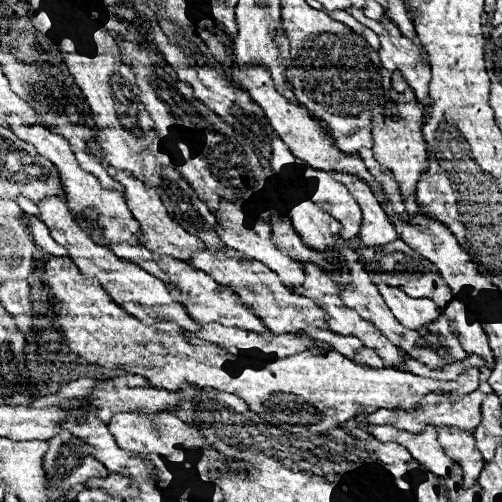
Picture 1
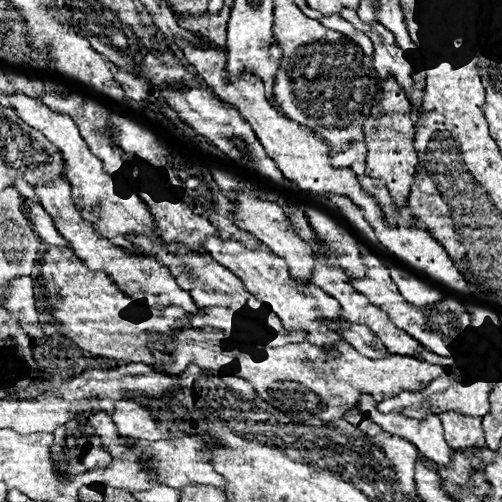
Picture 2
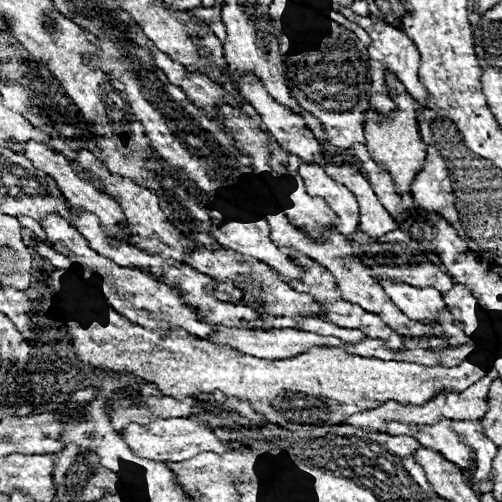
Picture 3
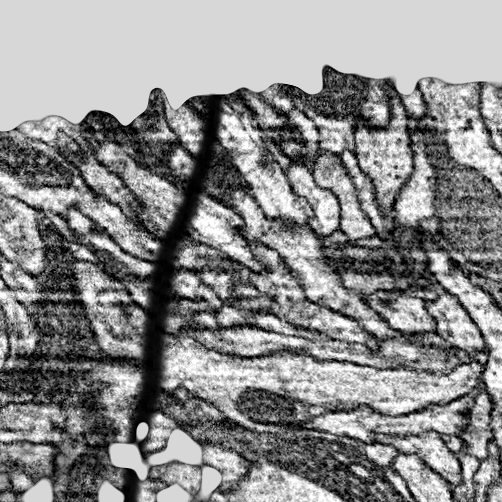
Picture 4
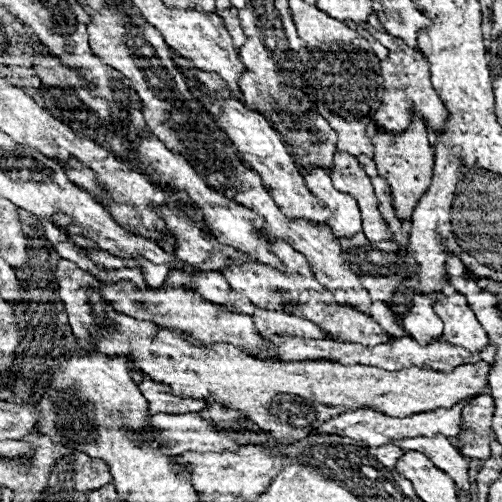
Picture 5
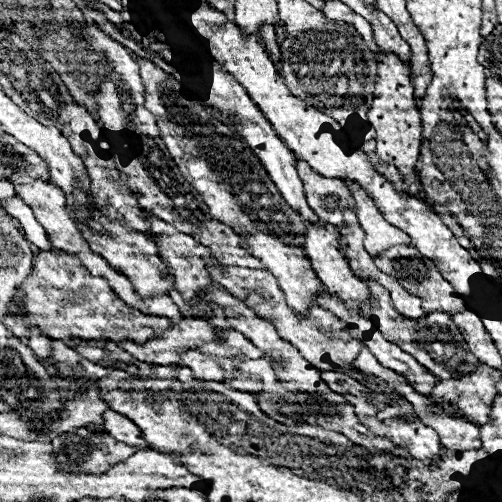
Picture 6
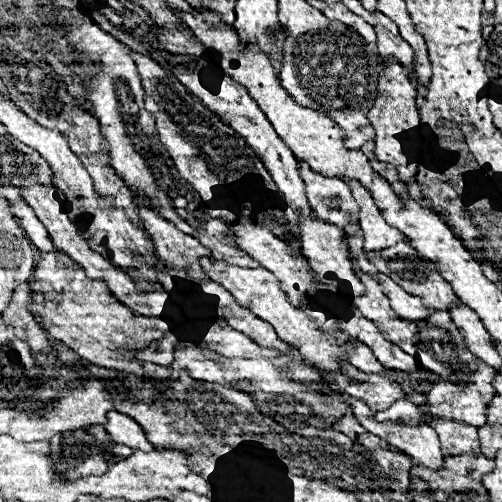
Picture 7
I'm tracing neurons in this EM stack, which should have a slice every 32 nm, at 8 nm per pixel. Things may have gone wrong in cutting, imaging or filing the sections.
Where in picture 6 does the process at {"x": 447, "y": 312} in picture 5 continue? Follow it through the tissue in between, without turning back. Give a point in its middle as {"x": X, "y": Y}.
{"x": 478, "y": 340}

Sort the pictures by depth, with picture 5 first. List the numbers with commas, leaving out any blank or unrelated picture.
5, 4, 3, 1, 2, 7, 6

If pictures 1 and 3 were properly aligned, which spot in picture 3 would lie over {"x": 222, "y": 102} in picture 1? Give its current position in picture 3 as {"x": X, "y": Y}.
{"x": 213, "y": 104}

